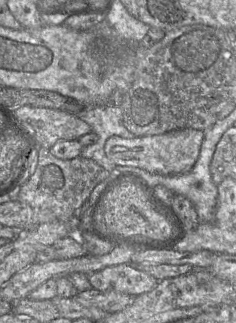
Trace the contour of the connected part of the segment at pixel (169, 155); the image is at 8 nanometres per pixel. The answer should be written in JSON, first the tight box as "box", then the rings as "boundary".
{"box":[104,128,204,175],"boundary":[[[192,128],[124,139],[111,136],[106,140],[104,152],[116,166],[130,166],[152,174],[180,175],[189,172],[195,165],[204,139],[204,132]]]}

